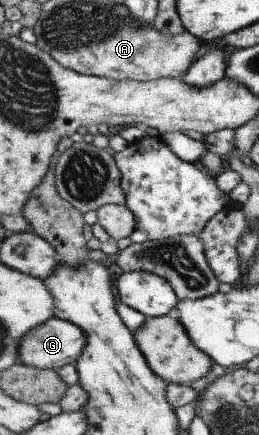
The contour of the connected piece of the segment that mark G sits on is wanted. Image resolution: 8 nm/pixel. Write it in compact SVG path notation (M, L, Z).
M59 317L49 318L41 326L35 326L35 330L31 330L21 340L19 362L31 368L59 370L67 364L77 365L77 360L83 354L87 344L89 344L89 340L87 340L87 334L81 326Z

